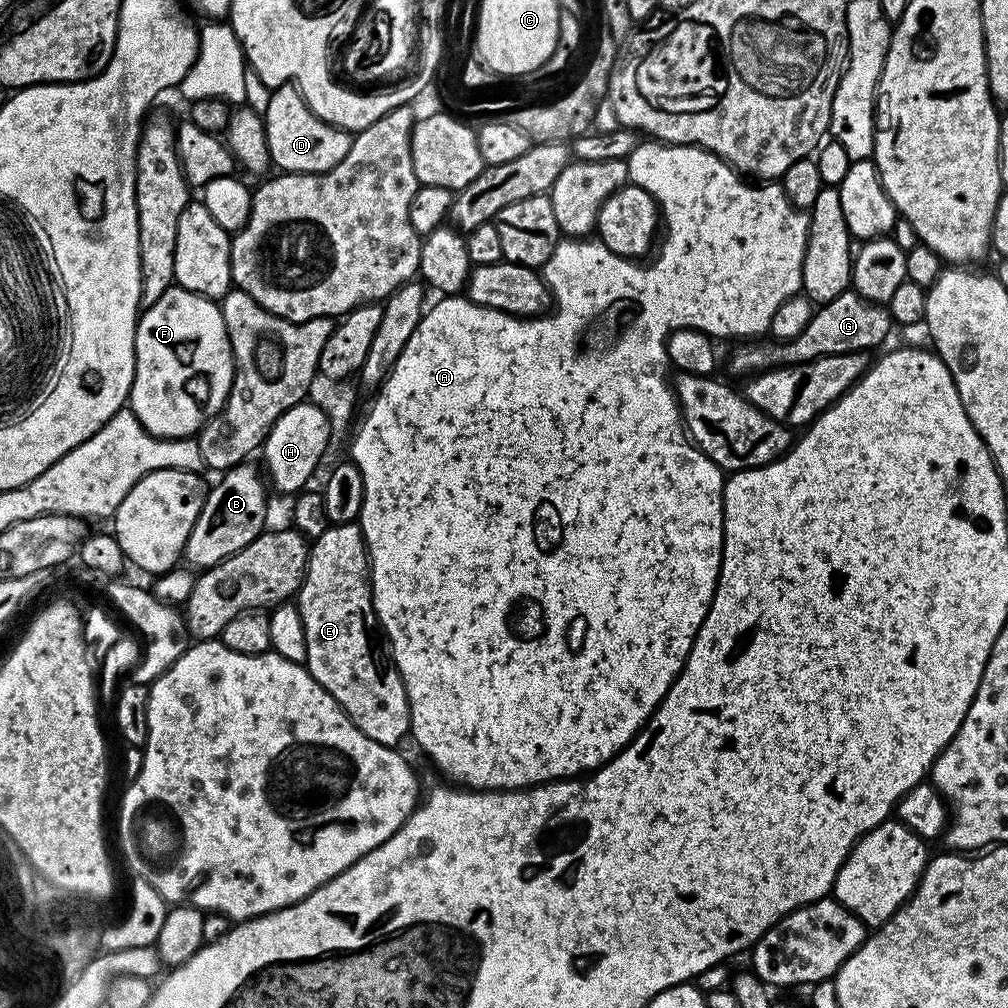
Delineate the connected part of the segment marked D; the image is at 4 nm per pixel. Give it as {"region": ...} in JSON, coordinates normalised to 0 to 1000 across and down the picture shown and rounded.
{"region":[[[287,81],[278,87],[269,88],[265,92],[266,104],[260,108],[263,137],[267,145],[269,162],[282,173],[303,171],[313,173],[325,171],[343,153],[347,153],[350,132],[331,123],[324,123],[317,115],[313,115],[308,105],[300,97],[293,83]]]}

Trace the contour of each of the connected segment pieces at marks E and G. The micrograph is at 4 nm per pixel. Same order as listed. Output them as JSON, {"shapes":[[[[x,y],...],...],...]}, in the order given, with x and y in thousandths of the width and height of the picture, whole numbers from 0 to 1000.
{"shapes":[[[[356,519],[329,520],[309,537],[306,563],[296,588],[296,602],[302,622],[300,647],[301,650],[306,650],[306,667],[332,692],[334,698],[345,707],[345,713],[358,726],[362,726],[367,733],[379,740],[393,742],[396,734],[406,729],[409,709],[405,707],[405,689],[397,668],[389,661],[381,663],[376,649],[373,648],[375,616],[373,606],[369,604],[365,543],[361,541],[361,531],[357,529]]],[[[837,289],[821,302],[813,303],[803,315],[802,322],[792,331],[792,335],[766,341],[758,339],[734,339],[729,342],[722,365],[730,373],[745,374],[751,369],[760,369],[780,361],[799,361],[816,353],[830,353],[844,349],[860,350],[861,345],[869,345],[887,325],[885,313],[880,305],[855,296],[847,289]]]]}

